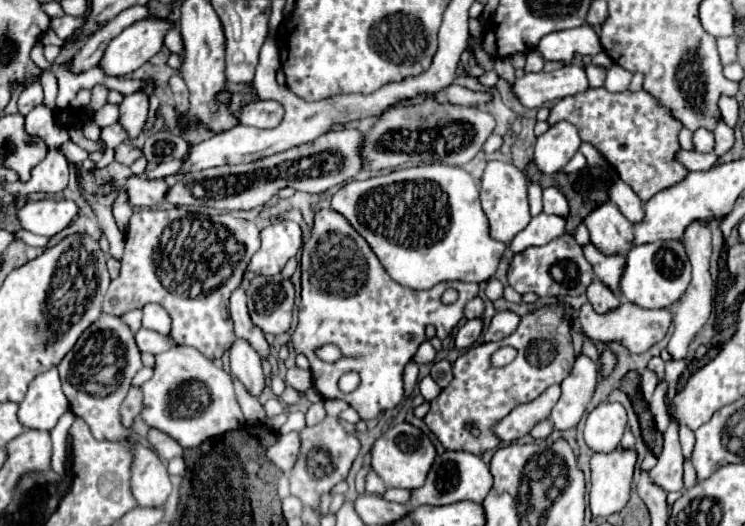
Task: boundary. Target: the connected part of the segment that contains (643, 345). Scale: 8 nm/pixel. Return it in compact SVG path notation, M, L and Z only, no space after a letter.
M584 303L578 311L578 323L582 325L582 331L594 339L594 341L602 341L602 343L622 343L630 353L644 353L648 351L652 345L656 345L658 341L664 339L664 335L668 333L668 327L672 323L672 313L670 309L642 309L634 303L620 303L616 309L600 315L592 309L590 303Z

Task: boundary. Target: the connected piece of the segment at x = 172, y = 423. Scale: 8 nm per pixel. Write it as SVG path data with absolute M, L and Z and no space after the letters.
M176 345L156 355L154 375L140 389L144 397L142 421L148 427L164 431L186 449L198 447L204 439L238 429L244 423L244 415L234 397L232 377L194 347Z

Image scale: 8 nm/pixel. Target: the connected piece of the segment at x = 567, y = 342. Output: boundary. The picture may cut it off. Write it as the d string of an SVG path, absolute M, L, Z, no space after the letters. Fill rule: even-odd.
M528 313L522 317L518 329L510 337L496 343L474 345L456 359L454 379L436 399L430 401L430 411L426 413L424 423L448 451L468 451L482 455L484 451L496 449L500 445L494 425L502 421L514 407L534 401L550 385L560 383L570 373L574 361L576 353L572 347L570 323L558 327L540 325L536 313ZM506 345L518 351L516 359L504 367L492 367L492 353ZM472 425L480 429L480 437L470 433Z

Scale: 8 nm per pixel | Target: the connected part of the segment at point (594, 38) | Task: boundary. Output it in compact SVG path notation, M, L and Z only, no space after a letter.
M584 23L574 29L554 31L542 37L536 47L546 61L572 61L576 55L596 55L602 51L600 37L596 35L594 27Z

